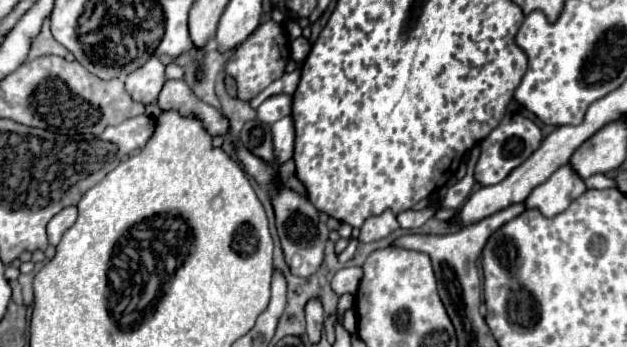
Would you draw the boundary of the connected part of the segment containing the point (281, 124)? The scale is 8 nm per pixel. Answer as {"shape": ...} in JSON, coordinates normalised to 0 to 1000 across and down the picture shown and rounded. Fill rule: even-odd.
{"shape":[[[448,340],[432,363],[435,380],[435,427],[439,427],[439,455],[442,467],[458,467],[467,455],[467,403],[470,403],[470,375],[467,375],[467,346]]]}

